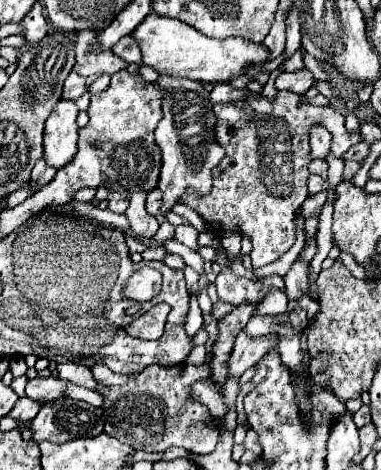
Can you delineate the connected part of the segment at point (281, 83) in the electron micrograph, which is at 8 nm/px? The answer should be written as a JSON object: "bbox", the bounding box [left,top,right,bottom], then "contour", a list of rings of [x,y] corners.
{"bbox":[275,68,315,94],"contour":[[[301,68],[297,72],[281,72],[275,80],[277,90],[287,90],[295,94],[305,94],[313,84],[315,84],[315,78],[307,68]]]}

